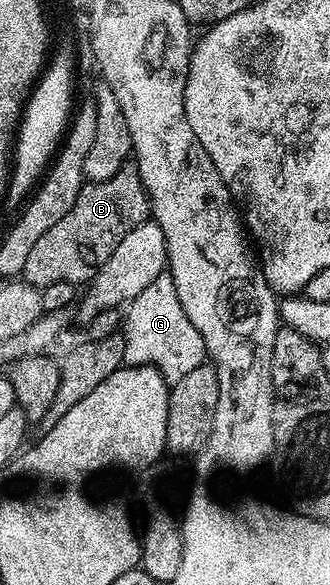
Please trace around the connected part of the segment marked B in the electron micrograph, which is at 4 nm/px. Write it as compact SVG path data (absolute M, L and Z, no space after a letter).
M125 166L110 180L85 183L70 212L43 234L38 244L34 244L30 256L26 256L23 281L37 288L59 282L91 282L100 266L113 255L123 236L147 221L149 214L148 193L135 167Z

